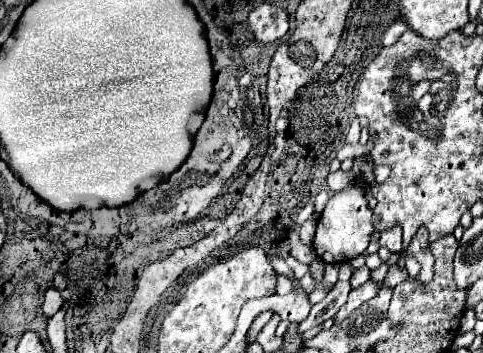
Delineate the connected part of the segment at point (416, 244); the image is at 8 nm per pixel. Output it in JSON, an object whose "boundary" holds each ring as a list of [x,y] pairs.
{"boundary":[[[419,227],[417,235],[413,237],[413,241],[411,241],[409,249],[407,249],[407,253],[409,253],[409,255],[413,255],[413,257],[421,263],[421,267],[423,267],[423,275],[427,275],[427,277],[419,277],[419,281],[421,281],[421,283],[431,281],[431,277],[429,277],[429,275],[433,273],[433,255],[431,255],[431,251],[429,251],[427,229]]]}

